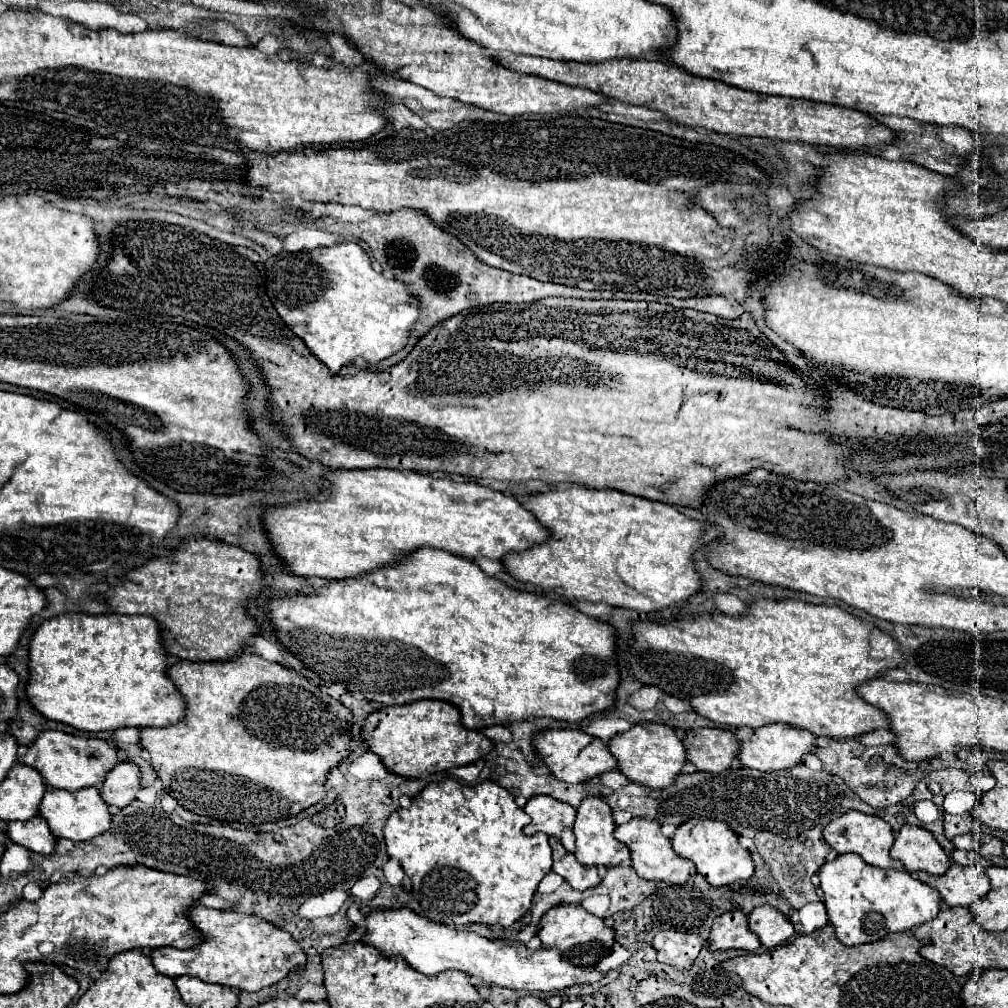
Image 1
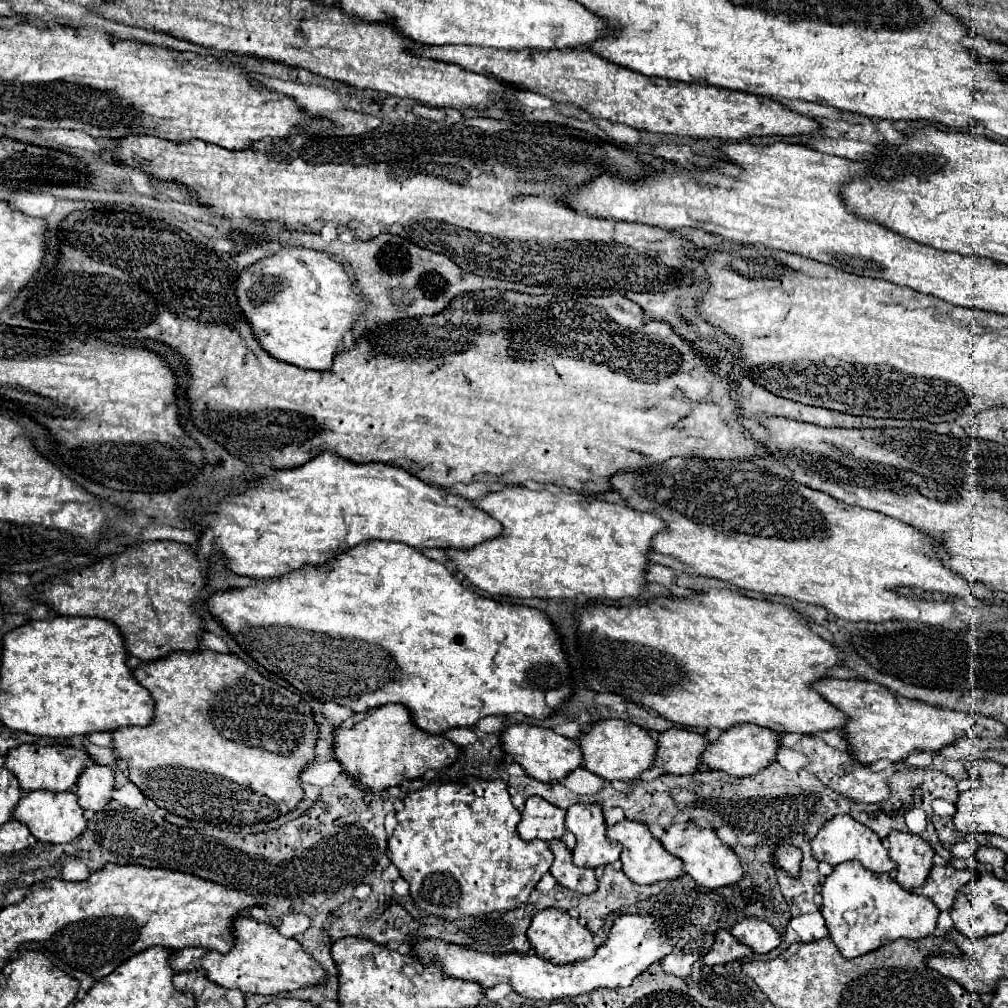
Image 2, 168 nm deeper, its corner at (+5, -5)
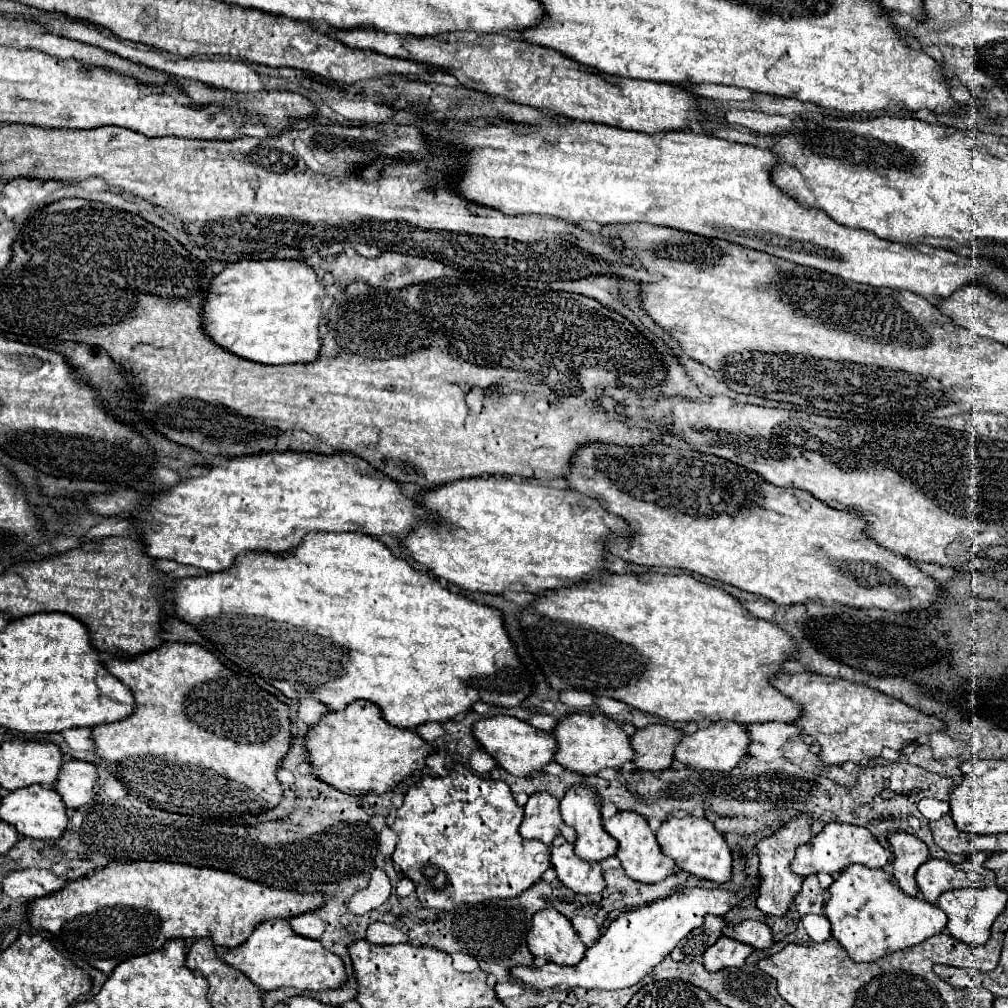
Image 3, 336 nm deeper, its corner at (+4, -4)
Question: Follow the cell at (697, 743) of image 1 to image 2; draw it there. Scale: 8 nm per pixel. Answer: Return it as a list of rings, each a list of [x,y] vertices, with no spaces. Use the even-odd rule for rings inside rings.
[[[671,728],[657,738],[655,766],[663,768],[667,774],[693,774],[701,764],[699,756],[709,742],[689,730]]]

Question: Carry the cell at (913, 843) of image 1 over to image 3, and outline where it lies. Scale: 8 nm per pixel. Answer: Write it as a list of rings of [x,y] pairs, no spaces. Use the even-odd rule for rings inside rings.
[[[892,831],[888,833],[888,843],[892,847],[894,853],[894,877],[900,885],[900,889],[906,895],[918,895],[918,885],[916,885],[916,871],[922,863],[926,863],[930,859],[928,855],[928,847],[910,833],[902,833],[902,831]]]

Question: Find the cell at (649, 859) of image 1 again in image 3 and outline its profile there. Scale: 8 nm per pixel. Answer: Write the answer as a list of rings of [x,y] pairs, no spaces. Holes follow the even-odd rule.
[[[618,811],[614,817],[604,821],[604,829],[618,841],[616,857],[620,859],[620,863],[630,879],[640,881],[640,883],[658,883],[674,873],[676,863],[662,853],[662,849],[656,841],[656,835],[650,831],[648,821],[642,815],[632,813],[632,811]]]

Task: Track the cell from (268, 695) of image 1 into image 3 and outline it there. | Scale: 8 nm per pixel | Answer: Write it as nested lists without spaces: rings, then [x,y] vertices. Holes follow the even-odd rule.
[[[164,643],[162,647],[148,651],[144,655],[132,657],[132,659],[114,659],[106,663],[106,669],[118,677],[126,687],[132,689],[134,697],[136,697],[136,711],[130,719],[126,721],[118,721],[118,723],[106,723],[102,727],[94,727],[92,735],[94,735],[94,743],[96,743],[96,751],[100,753],[100,757],[108,763],[110,773],[128,789],[130,795],[146,801],[150,807],[162,809],[162,811],[170,811],[170,813],[182,813],[182,815],[194,815],[194,817],[202,817],[204,821],[210,823],[224,823],[224,825],[252,825],[258,821],[258,815],[274,809],[282,797],[282,785],[276,777],[276,771],[282,763],[282,759],[288,755],[290,745],[292,745],[292,719],[290,719],[290,707],[282,701],[278,701],[272,693],[268,693],[266,689],[258,687],[256,681],[252,681],[250,677],[238,675],[234,673],[230,667],[226,667],[224,663],[220,663],[220,659],[210,653],[208,649],[196,649],[200,645],[190,645],[190,643]]]

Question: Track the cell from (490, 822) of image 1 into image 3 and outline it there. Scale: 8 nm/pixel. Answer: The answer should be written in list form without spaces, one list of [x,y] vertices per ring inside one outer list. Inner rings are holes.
[[[456,767],[452,769],[446,777],[424,777],[418,785],[410,787],[408,793],[404,795],[404,803],[400,809],[396,809],[396,817],[394,817],[394,823],[390,825],[390,829],[398,835],[398,843],[396,843],[396,851],[392,855],[392,861],[400,867],[400,871],[414,881],[416,885],[416,895],[420,899],[420,903],[424,907],[434,907],[434,909],[454,909],[462,903],[484,903],[484,901],[490,901],[490,899],[510,899],[510,897],[516,897],[520,893],[524,893],[528,887],[532,887],[540,875],[550,867],[550,847],[544,845],[542,841],[526,841],[522,839],[520,841],[520,833],[518,833],[518,827],[522,823],[522,807],[516,805],[512,793],[510,793],[510,787],[504,783],[504,781],[494,781],[494,779],[482,779],[478,775],[472,775],[470,769],[466,767]]]

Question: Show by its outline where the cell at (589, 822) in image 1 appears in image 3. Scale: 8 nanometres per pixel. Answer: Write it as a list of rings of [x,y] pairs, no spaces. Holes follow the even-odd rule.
[[[590,785],[570,787],[566,791],[566,797],[560,801],[560,811],[562,811],[564,823],[574,827],[578,833],[578,839],[574,843],[574,851],[584,861],[604,861],[604,859],[616,855],[616,851],[618,851],[618,841],[614,841],[614,837],[610,837],[602,825],[600,807],[602,807],[602,799]]]

